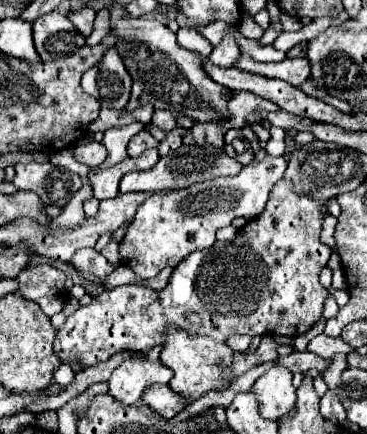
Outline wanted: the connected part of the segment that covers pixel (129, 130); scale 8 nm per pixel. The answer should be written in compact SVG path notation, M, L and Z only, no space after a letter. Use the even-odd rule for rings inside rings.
M133 121L129 125L123 125L123 127L113 127L113 129L107 129L105 131L105 137L103 137L103 145L107 147L109 151L109 157L105 159L105 163L101 167L111 167L119 161L123 161L127 157L125 149L127 149L127 143L131 141L133 135L137 135L141 131L141 123Z

